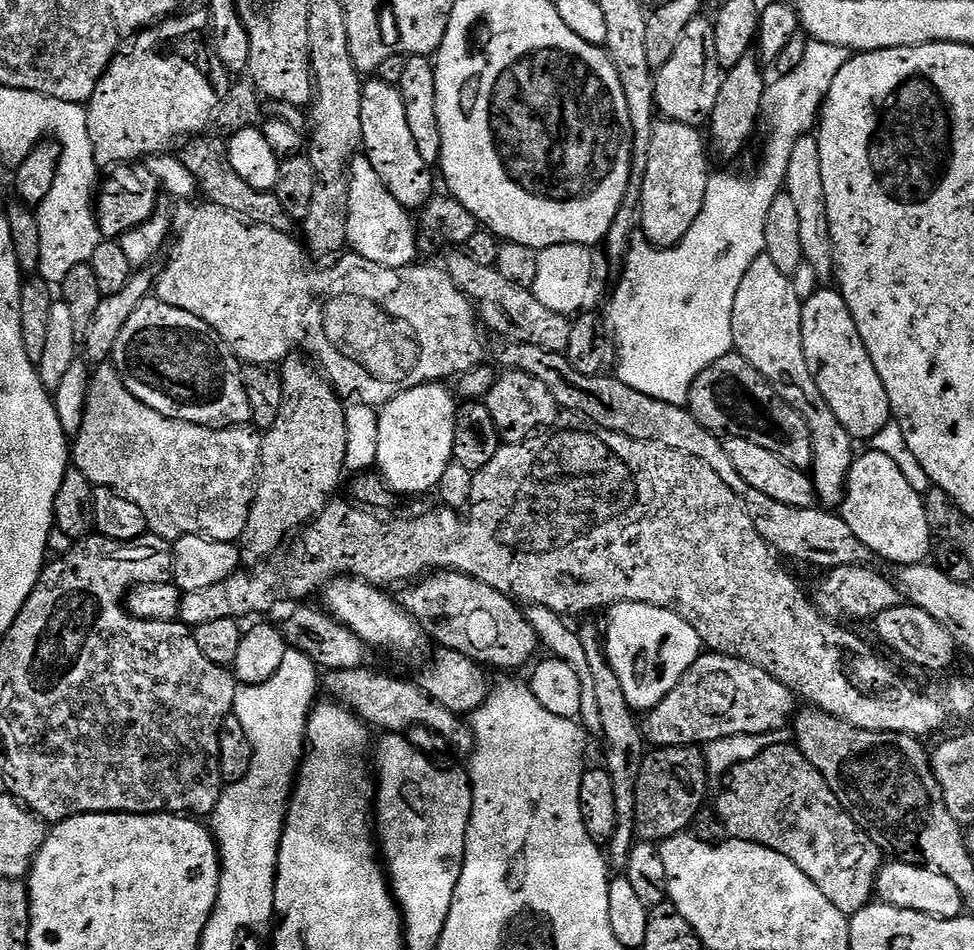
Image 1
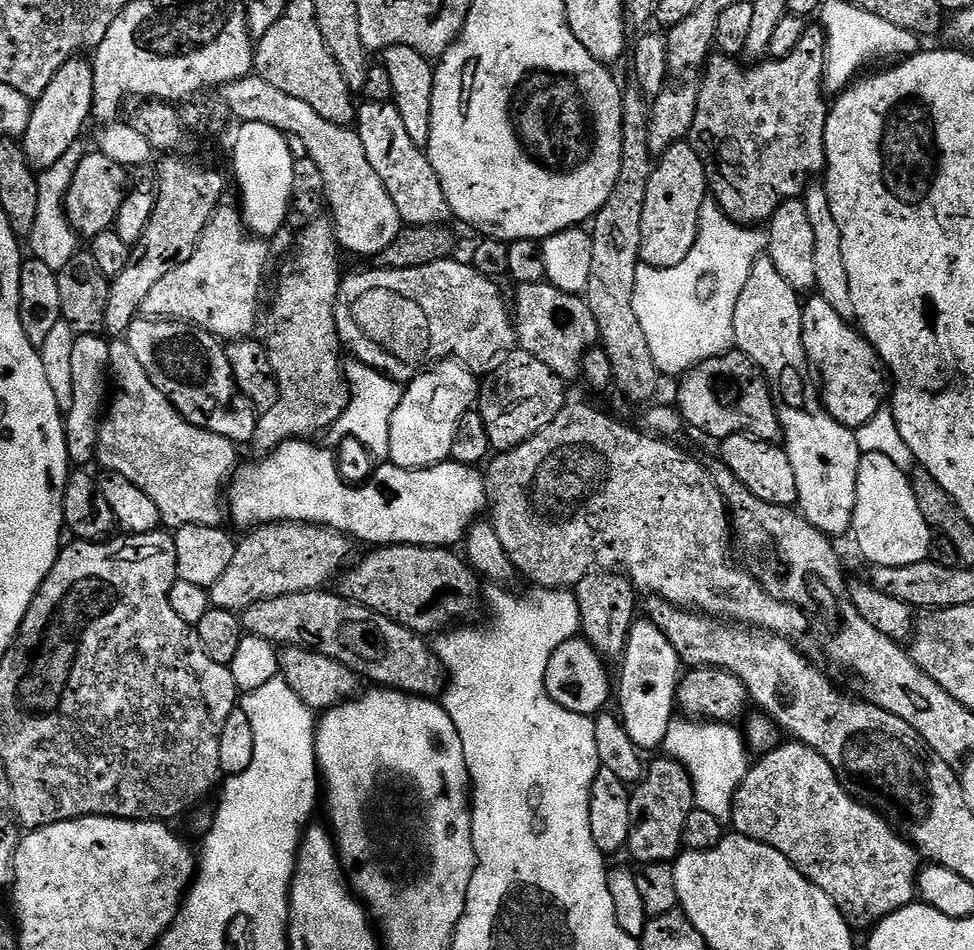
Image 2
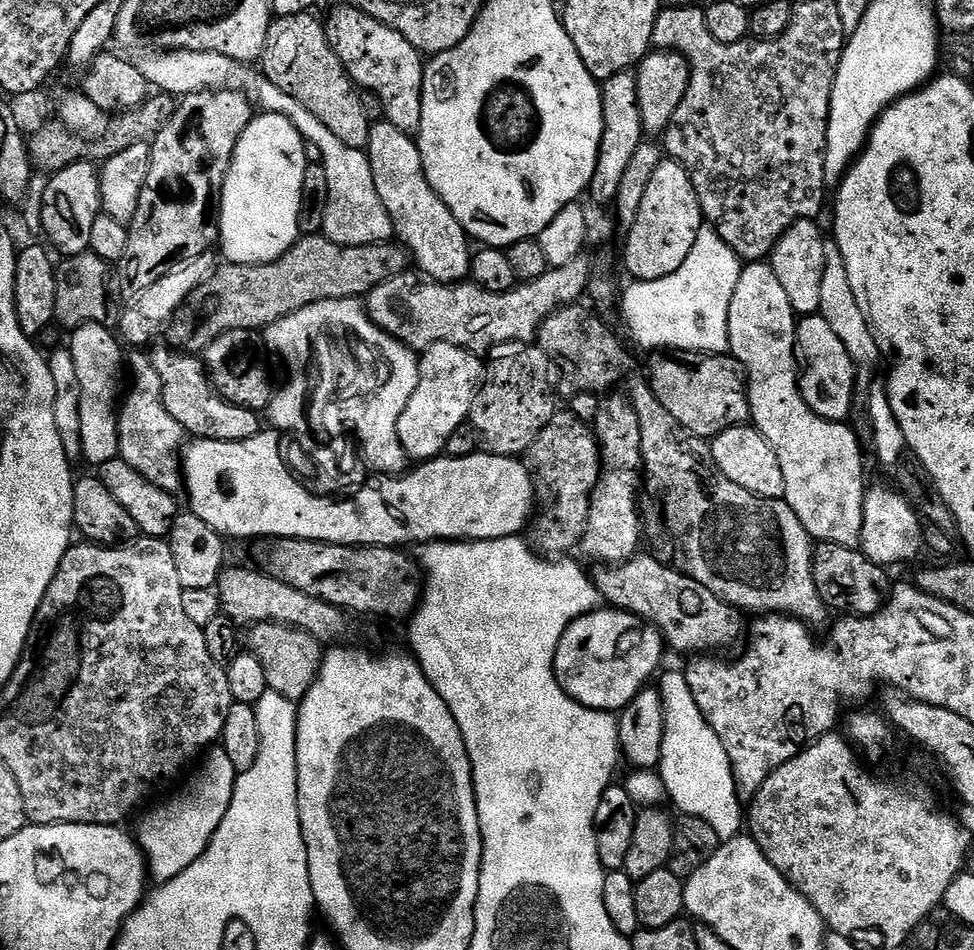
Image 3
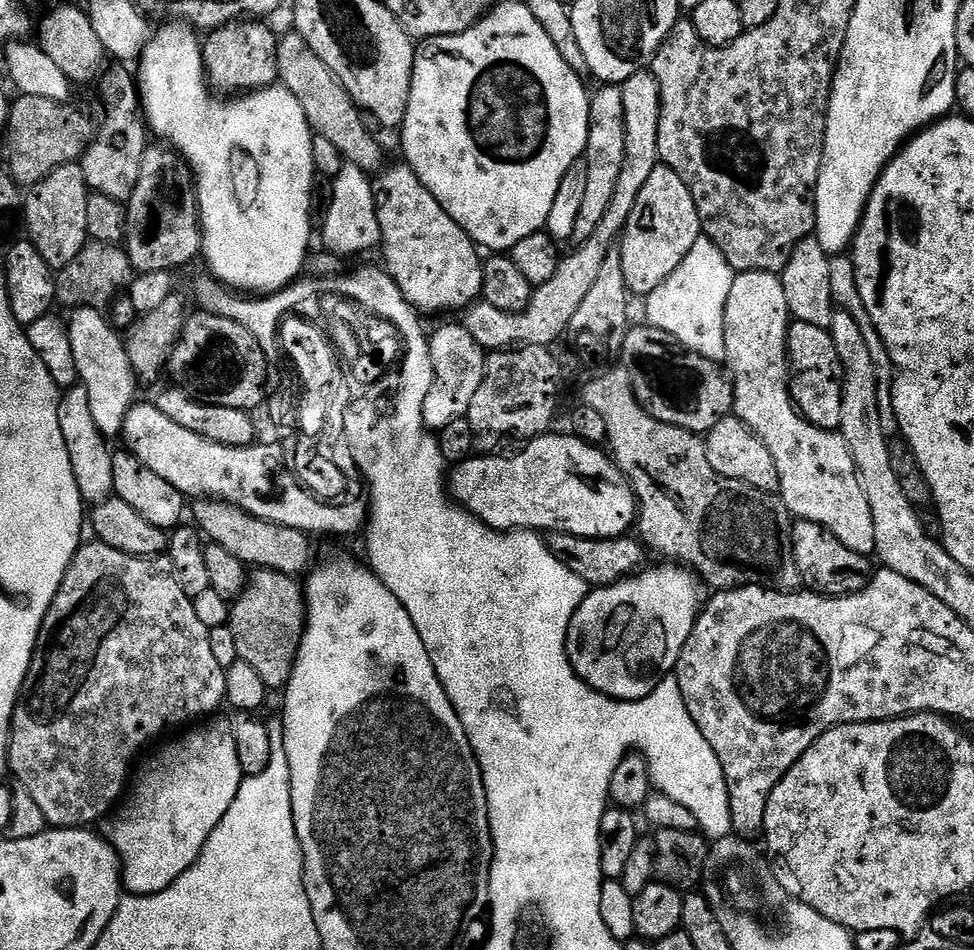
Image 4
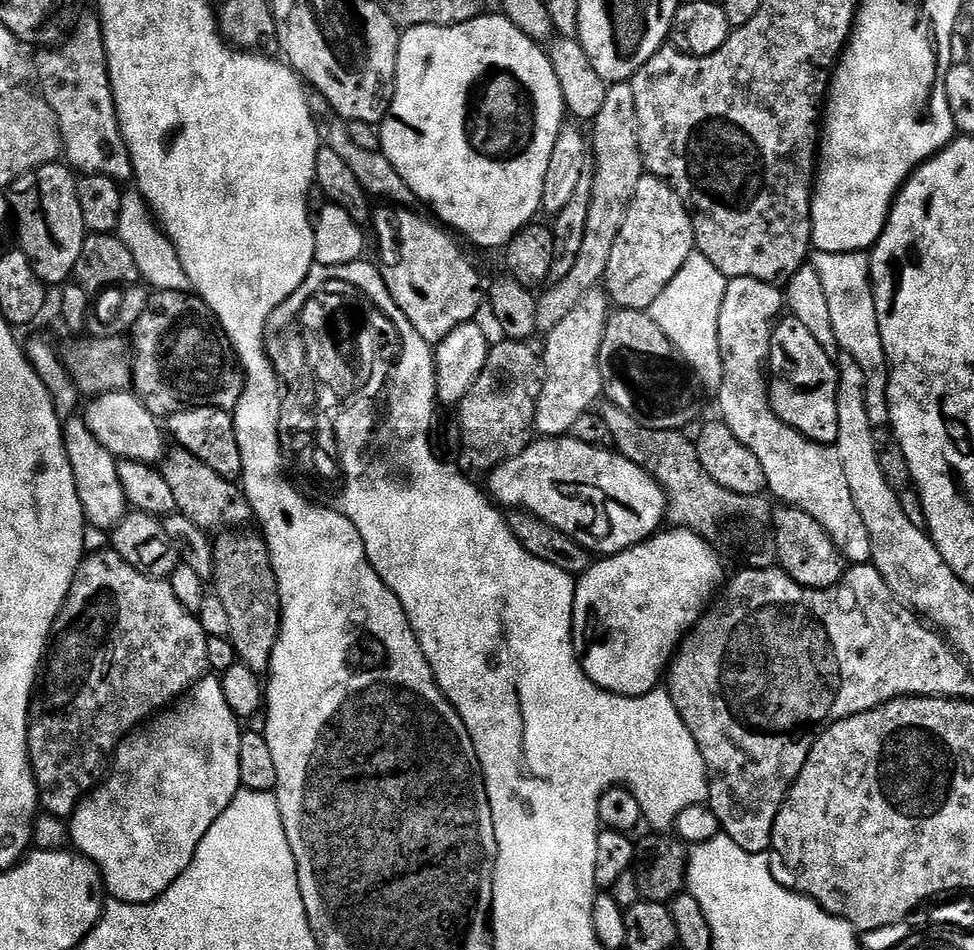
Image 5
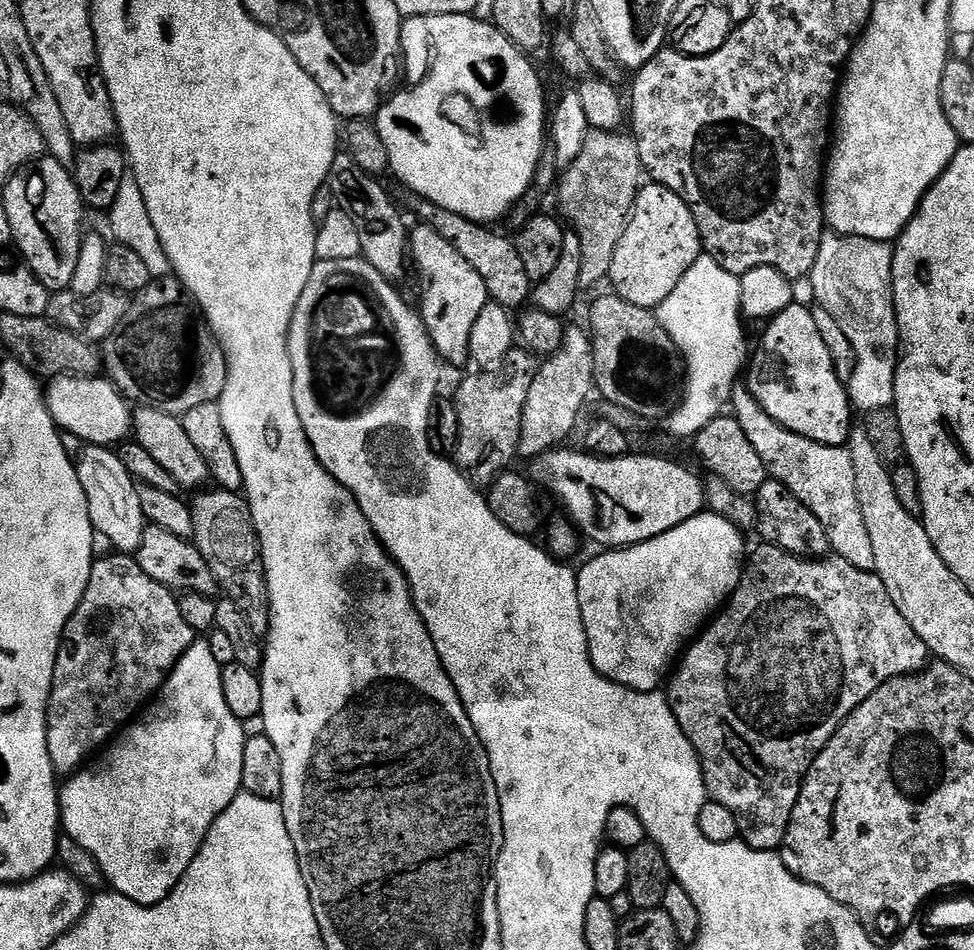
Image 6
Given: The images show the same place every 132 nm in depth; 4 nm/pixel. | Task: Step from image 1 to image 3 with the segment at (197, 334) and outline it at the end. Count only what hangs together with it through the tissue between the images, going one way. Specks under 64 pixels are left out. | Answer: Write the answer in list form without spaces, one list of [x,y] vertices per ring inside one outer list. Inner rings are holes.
[[[168,346],[163,347],[151,353],[152,365],[154,370],[158,370],[164,405],[166,410],[170,410],[170,418],[181,424],[189,437],[238,442],[254,438],[254,434],[262,431],[262,420],[260,424],[256,417],[259,415],[253,409],[240,408],[219,396],[208,378],[205,365],[195,355],[185,354]]]

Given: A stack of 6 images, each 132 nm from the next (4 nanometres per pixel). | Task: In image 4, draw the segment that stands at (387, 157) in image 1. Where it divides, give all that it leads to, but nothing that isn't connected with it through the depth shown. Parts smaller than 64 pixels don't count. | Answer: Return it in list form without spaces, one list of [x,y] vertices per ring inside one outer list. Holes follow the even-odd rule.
[[[403,162],[390,164],[379,173],[380,181],[377,179],[374,184],[376,213],[380,227],[379,247],[384,248],[383,267],[394,278],[398,290],[402,290],[409,304],[421,313],[456,311],[459,313],[481,299],[484,277],[481,249],[466,235],[462,226],[458,226],[458,222],[454,222],[454,218],[450,218],[450,214],[442,210],[438,198],[434,198],[434,194],[430,194],[430,190],[422,186],[418,174],[414,174],[409,164]]]

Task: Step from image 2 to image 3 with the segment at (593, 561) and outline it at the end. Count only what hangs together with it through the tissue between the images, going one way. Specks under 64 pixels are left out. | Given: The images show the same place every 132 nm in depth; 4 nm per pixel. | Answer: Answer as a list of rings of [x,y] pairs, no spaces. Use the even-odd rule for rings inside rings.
[[[569,410],[557,411],[528,449],[526,460],[534,473],[539,499],[548,503],[544,513],[531,521],[531,547],[540,554],[556,554],[559,548],[568,548],[571,544],[573,547],[582,535],[582,525],[588,519],[588,501],[602,471],[595,431]]]

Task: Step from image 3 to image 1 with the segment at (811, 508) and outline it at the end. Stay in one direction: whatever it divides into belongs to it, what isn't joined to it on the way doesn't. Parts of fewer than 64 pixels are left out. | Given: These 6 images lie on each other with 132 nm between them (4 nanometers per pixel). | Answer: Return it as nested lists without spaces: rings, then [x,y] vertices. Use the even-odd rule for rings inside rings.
[[[768,255],[754,258],[750,270],[746,270],[746,278],[742,278],[742,286],[738,286],[738,294],[734,294],[734,314],[732,315],[732,342],[735,351],[746,362],[754,366],[774,386],[774,390],[783,400],[790,402],[794,410],[798,410],[806,418],[812,435],[814,458],[810,475],[816,487],[816,499],[825,509],[836,510],[841,507],[847,486],[848,471],[854,459],[854,441],[846,430],[842,430],[842,422],[834,418],[834,410],[822,398],[822,390],[818,390],[818,382],[814,382],[814,374],[810,374],[810,366],[806,362],[806,354],[802,346],[802,310],[798,294],[794,294],[794,286],[790,276],[778,270]]]

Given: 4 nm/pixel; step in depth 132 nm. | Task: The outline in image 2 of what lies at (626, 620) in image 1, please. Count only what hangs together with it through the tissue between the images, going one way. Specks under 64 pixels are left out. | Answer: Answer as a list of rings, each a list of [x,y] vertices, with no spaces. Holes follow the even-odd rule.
[[[640,618],[628,632],[628,645],[624,648],[620,666],[618,716],[626,734],[630,734],[630,742],[634,742],[634,746],[638,749],[659,749],[664,743],[678,708],[676,689],[682,679],[680,655],[674,650],[674,646],[670,646],[670,642],[666,642],[666,634],[662,634],[658,626],[654,626],[647,618]]]

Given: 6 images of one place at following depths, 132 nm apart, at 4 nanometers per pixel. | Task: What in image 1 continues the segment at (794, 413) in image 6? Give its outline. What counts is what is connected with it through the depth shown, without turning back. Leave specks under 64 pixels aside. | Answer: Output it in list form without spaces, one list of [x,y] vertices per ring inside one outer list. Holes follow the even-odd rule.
[[[821,286],[816,293],[803,301],[802,310],[802,346],[806,354],[806,362],[810,366],[810,374],[814,374],[814,382],[818,382],[818,390],[822,390],[822,398],[834,410],[834,418],[842,422],[842,430],[852,436],[853,441],[871,442],[874,434],[882,430],[893,419],[892,407],[886,394],[886,386],[882,386],[882,378],[878,378],[878,370],[874,370],[874,362],[870,362],[870,354],[862,342],[862,334],[858,334],[858,326],[854,326],[854,314],[850,314],[850,306],[846,306],[844,296],[832,286]]]

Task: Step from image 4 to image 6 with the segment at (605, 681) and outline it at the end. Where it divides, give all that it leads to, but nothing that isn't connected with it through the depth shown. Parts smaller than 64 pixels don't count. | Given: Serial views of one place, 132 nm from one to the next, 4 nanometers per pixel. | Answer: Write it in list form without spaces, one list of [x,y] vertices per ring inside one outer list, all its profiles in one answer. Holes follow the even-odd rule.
[[[705,510],[700,513],[699,516],[690,518],[686,522],[682,522],[682,526],[674,526],[674,530],[666,530],[666,534],[658,534],[658,538],[650,538],[646,542],[641,544],[629,544],[626,548],[614,548],[611,550],[601,551],[601,556],[596,556],[580,573],[576,576],[576,605],[575,607],[582,614],[582,622],[584,623],[584,629],[586,630],[586,638],[588,639],[588,653],[592,659],[592,665],[596,667],[600,673],[607,678],[607,680],[613,680],[615,684],[621,684],[627,688],[632,688],[636,692],[654,692],[657,691],[665,683],[666,677],[673,671],[674,665],[679,661],[682,653],[687,649],[688,645],[692,643],[694,637],[723,609],[724,605],[728,603],[729,598],[732,596],[733,590],[740,585],[740,575],[744,573],[744,566],[746,563],[746,551],[744,552],[744,536],[745,533],[741,529],[737,528],[735,524],[730,523],[725,516],[718,516],[711,510]]]

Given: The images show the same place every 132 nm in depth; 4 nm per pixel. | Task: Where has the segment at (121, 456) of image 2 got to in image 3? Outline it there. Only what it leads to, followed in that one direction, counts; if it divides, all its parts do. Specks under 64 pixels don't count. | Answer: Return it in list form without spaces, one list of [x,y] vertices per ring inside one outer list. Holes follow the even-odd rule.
[[[146,351],[131,353],[130,372],[132,368],[132,389],[123,397],[118,408],[118,442],[120,443],[119,459],[125,460],[142,474],[150,478],[154,486],[173,494],[182,488],[182,449],[186,444],[184,427],[174,418],[164,405],[162,382],[158,370],[154,370],[152,357]]]

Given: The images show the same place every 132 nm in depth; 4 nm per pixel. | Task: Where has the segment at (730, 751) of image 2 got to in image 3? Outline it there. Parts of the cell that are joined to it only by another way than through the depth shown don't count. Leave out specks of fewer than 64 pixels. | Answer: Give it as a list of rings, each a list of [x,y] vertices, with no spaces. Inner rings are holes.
[[[683,671],[666,672],[659,677],[658,691],[664,704],[664,755],[660,777],[668,791],[668,800],[676,803],[683,815],[701,816],[710,822],[721,842],[732,840],[741,835],[746,812],[736,792],[730,758],[718,734],[714,734],[706,718],[702,718],[702,710],[698,710],[690,686],[686,686]]]

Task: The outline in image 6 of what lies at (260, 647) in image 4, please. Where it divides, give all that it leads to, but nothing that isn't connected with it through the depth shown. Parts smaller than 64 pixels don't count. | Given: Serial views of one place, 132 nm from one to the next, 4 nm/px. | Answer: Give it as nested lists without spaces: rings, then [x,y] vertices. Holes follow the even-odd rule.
[[[200,490],[191,497],[194,518],[192,540],[206,558],[206,566],[214,574],[217,585],[227,599],[235,602],[250,622],[250,630],[264,638],[268,634],[268,583],[264,577],[264,562],[260,559],[258,537],[252,511],[243,495],[235,492]]]

